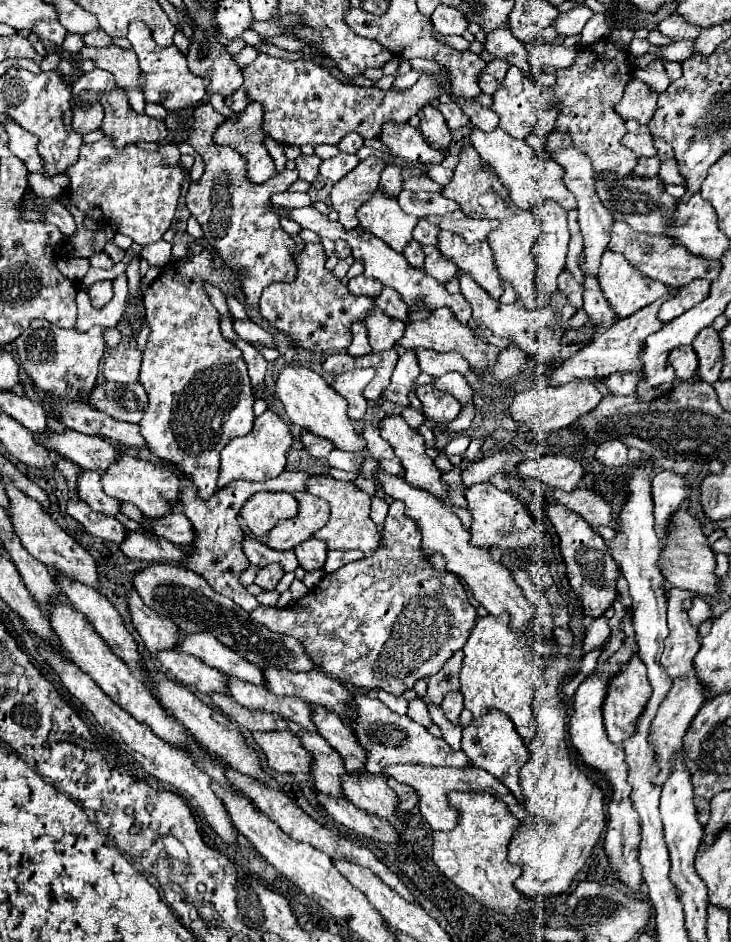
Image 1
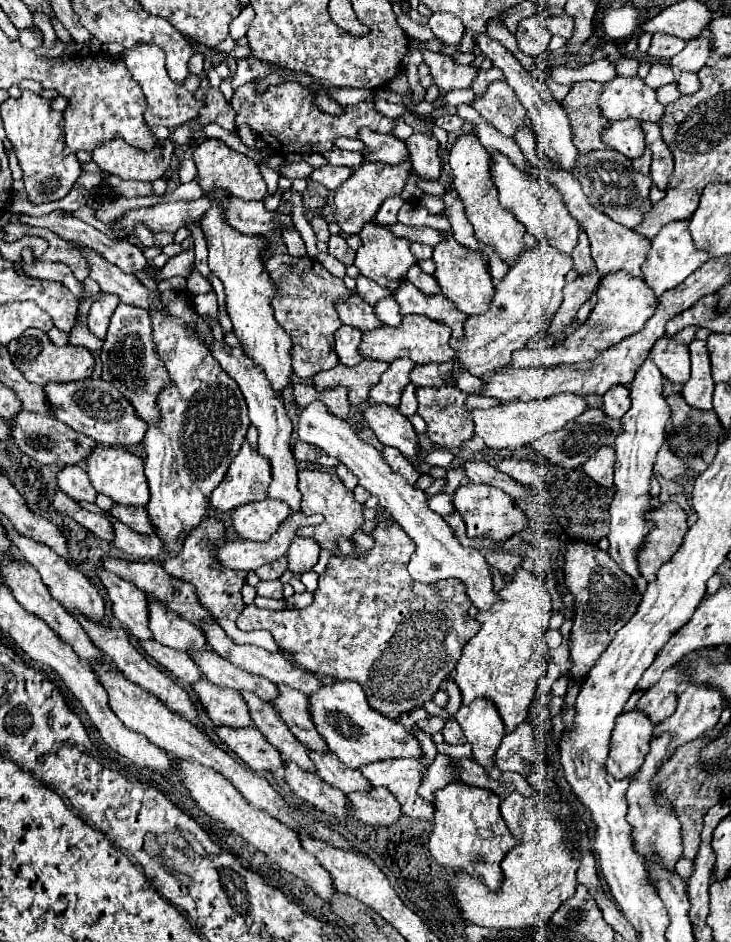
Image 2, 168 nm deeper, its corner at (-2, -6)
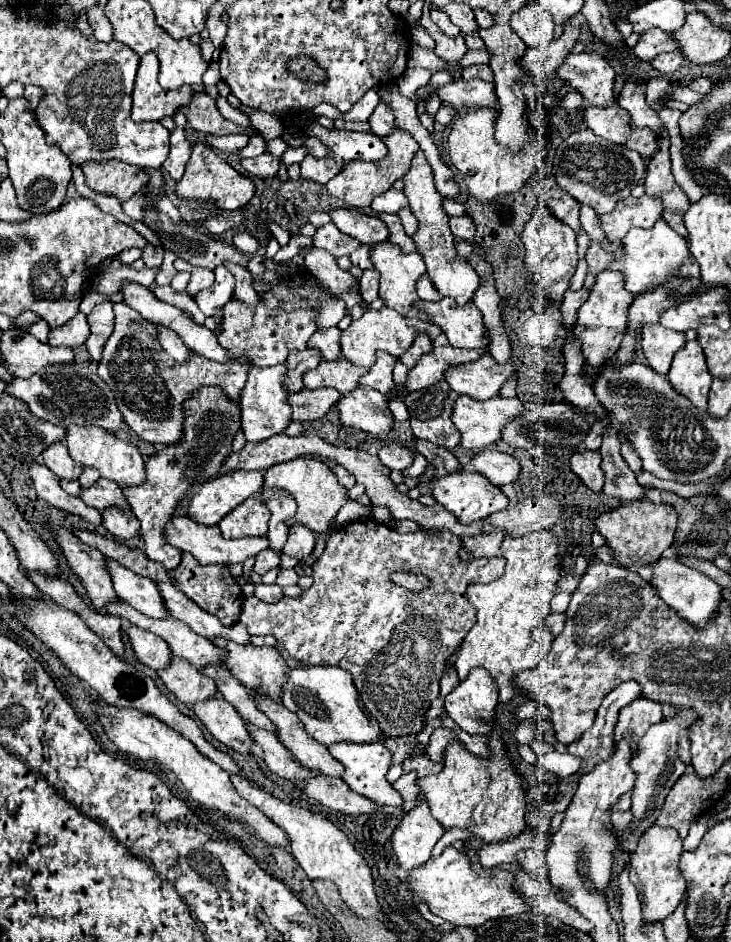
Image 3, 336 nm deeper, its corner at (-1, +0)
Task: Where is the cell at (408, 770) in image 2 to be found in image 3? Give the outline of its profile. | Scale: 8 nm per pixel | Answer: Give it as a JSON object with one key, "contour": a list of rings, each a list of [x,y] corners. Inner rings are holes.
{"contour":[[[374,741],[370,745],[350,745],[350,743],[342,743],[342,745],[332,745],[330,753],[346,767],[342,779],[350,785],[352,791],[376,801],[378,805],[392,805],[392,807],[402,807],[402,795],[392,787],[392,783],[386,779],[386,773],[392,765],[392,751],[384,747],[384,743]],[[354,757],[354,759],[352,759]],[[358,759],[358,761],[356,761]],[[362,759],[362,761],[360,761]],[[366,759],[366,761],[364,761]],[[374,759],[374,761],[368,761]]]}

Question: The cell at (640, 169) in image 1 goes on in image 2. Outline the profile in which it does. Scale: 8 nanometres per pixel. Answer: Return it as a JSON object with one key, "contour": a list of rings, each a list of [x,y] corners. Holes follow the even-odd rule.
{"contour":[[[645,149],[645,153],[633,161],[633,169],[643,175],[649,175],[649,167],[651,167],[651,151]]]}

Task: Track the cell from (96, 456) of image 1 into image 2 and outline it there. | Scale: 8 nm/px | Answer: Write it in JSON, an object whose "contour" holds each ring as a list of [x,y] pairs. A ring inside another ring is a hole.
{"contour":[[[19,411],[19,415],[15,415],[13,421],[9,421],[9,427],[11,427],[11,439],[15,443],[15,447],[35,459],[37,463],[43,463],[43,465],[49,465],[49,463],[59,463],[61,467],[63,465],[75,465],[75,463],[83,463],[91,451],[91,447],[95,447],[95,441],[89,439],[87,435],[83,433],[77,433],[73,431],[71,427],[47,417],[47,415],[35,415],[35,413],[29,413],[29,411]]]}

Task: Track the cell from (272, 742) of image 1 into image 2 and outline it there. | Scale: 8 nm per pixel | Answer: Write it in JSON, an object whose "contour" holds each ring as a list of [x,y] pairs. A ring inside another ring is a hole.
{"contour":[[[221,725],[215,729],[215,733],[253,771],[273,771],[283,767],[281,753],[275,747],[271,747],[271,743],[267,743],[267,739],[257,727],[235,729]]]}

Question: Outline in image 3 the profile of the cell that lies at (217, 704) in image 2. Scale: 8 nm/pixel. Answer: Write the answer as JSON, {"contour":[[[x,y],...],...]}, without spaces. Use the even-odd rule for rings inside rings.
{"contour":[[[174,657],[170,669],[158,671],[158,677],[164,681],[168,691],[172,691],[176,699],[186,703],[188,707],[200,701],[220,697],[214,679],[206,677],[204,673],[194,669],[194,665],[190,665],[188,661],[182,661],[180,657]]]}

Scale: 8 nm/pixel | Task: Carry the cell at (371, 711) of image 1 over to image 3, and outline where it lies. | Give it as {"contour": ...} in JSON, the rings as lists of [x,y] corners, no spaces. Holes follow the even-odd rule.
{"contour":[[[296,667],[296,669],[292,669],[288,673],[288,683],[284,685],[282,703],[286,709],[296,713],[300,717],[300,721],[304,723],[306,731],[326,747],[330,747],[334,743],[372,743],[372,741],[384,739],[378,721],[362,705],[358,693],[356,693],[352,675],[346,669],[340,669],[340,667]]]}

